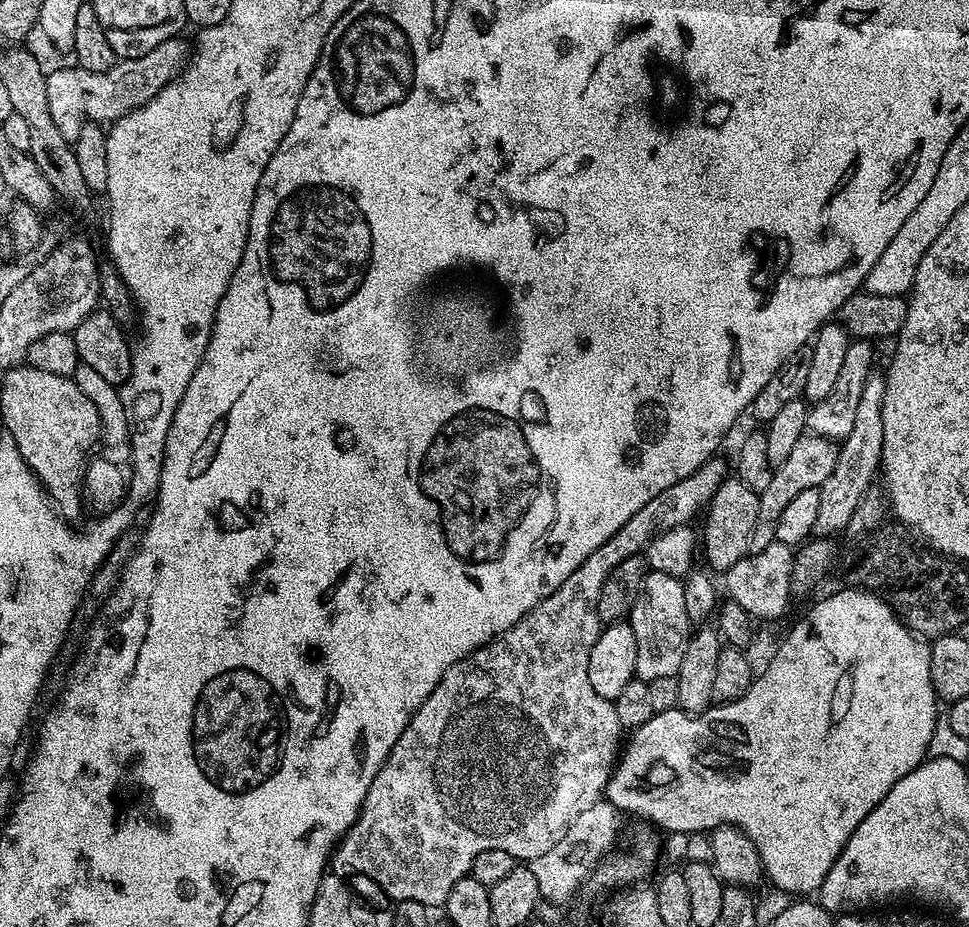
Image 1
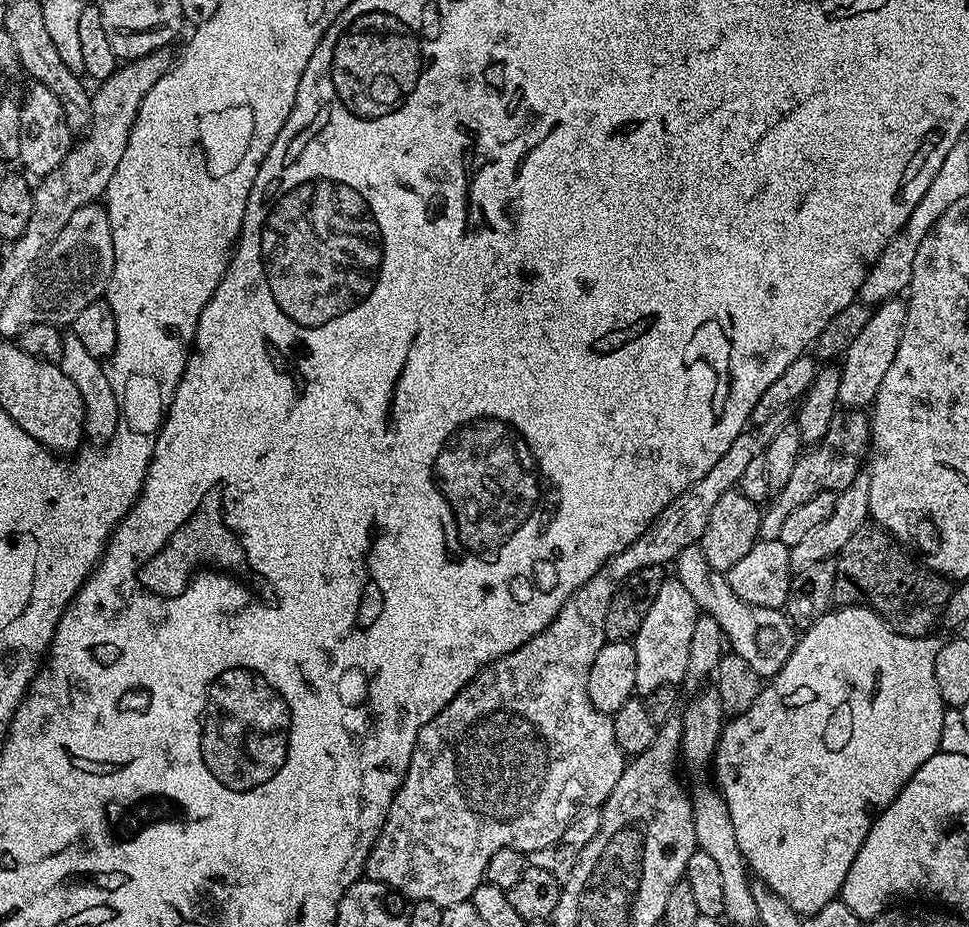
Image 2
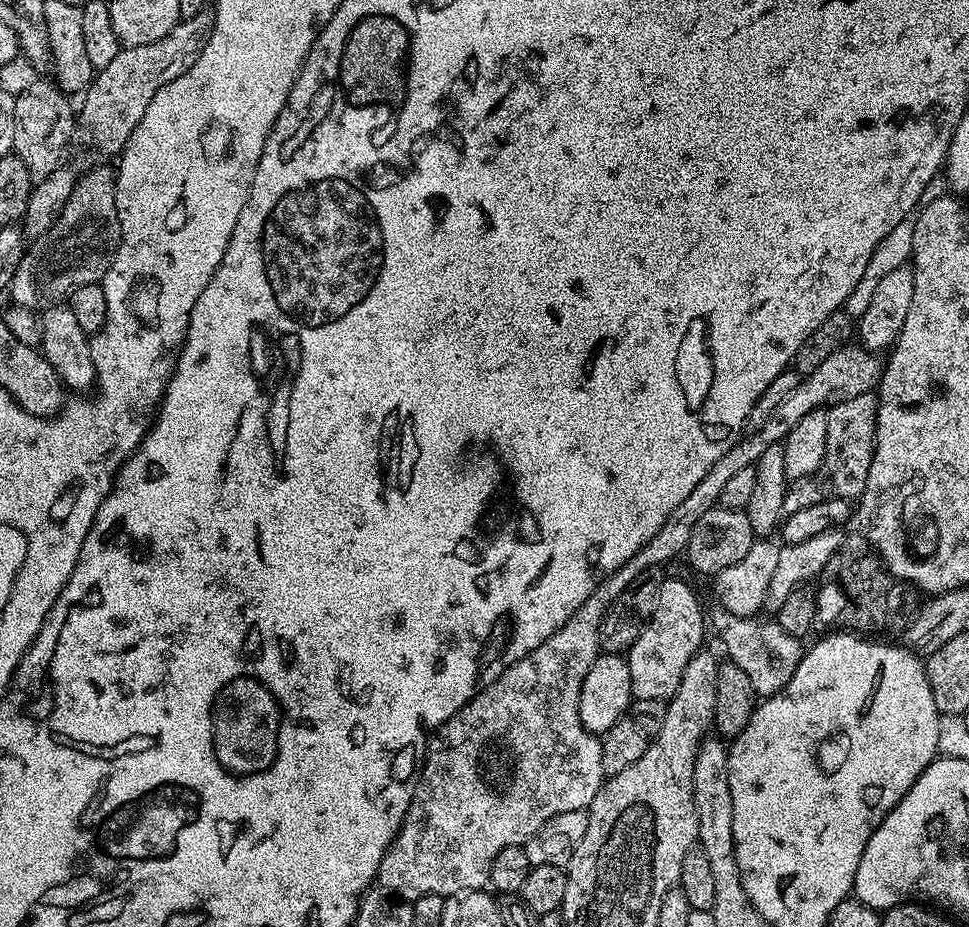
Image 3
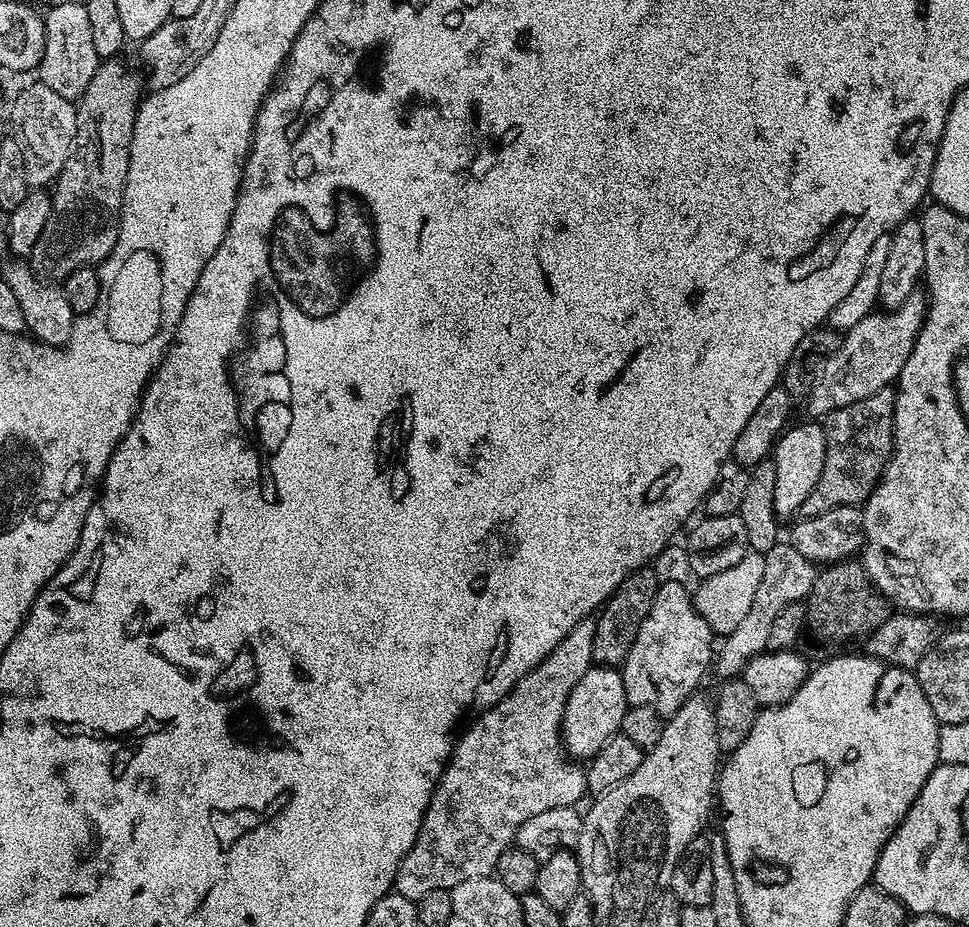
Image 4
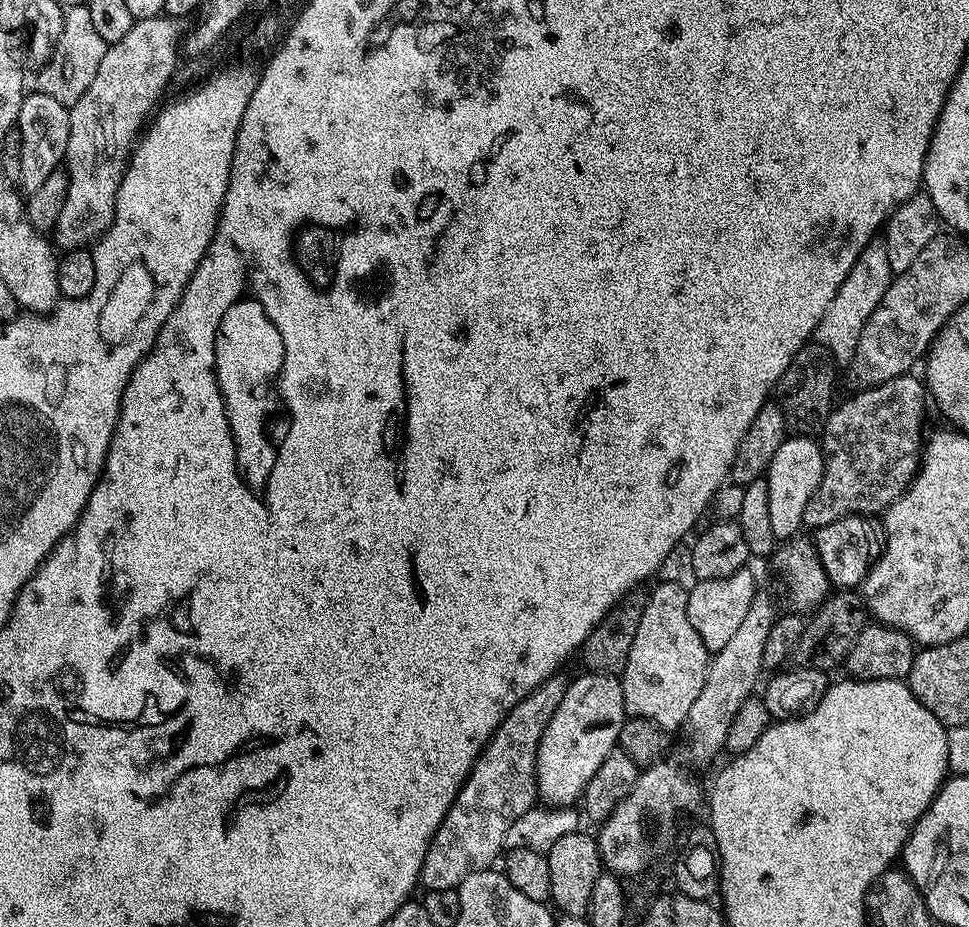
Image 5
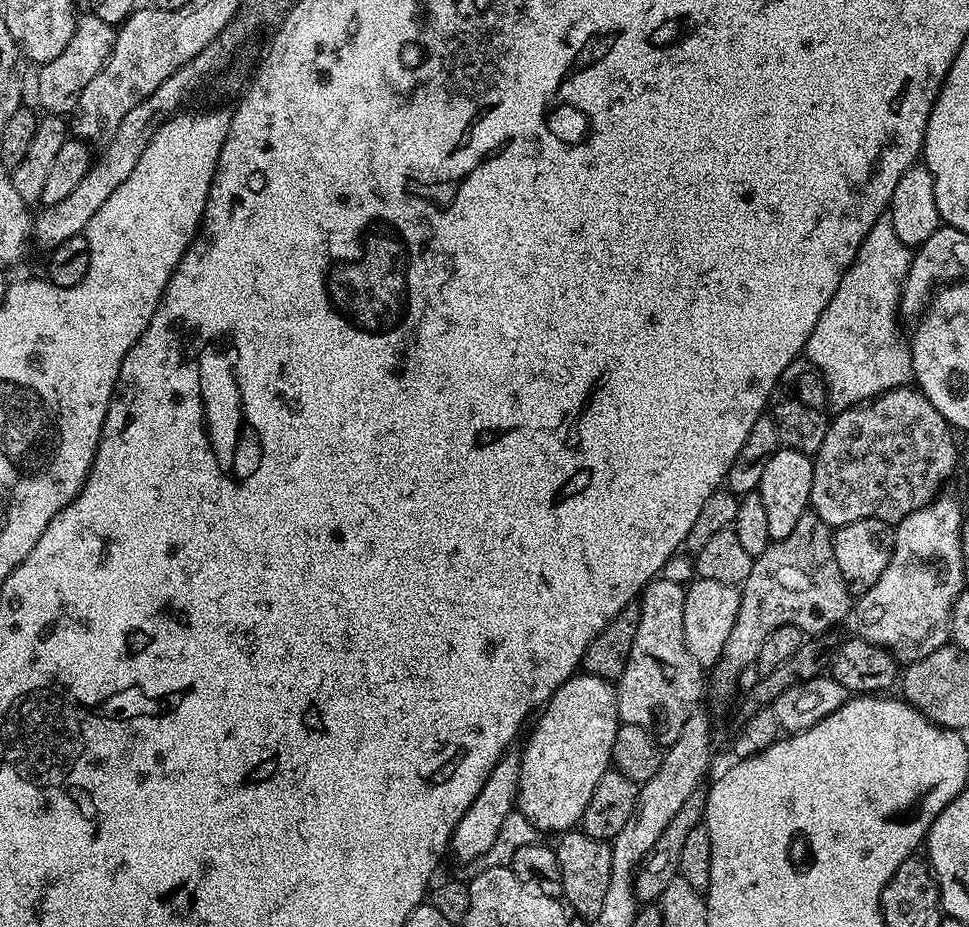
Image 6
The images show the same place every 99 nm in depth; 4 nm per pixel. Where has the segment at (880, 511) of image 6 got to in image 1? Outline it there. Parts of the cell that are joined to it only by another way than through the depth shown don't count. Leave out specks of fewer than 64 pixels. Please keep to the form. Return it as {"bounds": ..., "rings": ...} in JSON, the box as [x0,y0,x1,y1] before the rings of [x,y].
{"bounds":[749,434,840,552],"rings":[[[806,434],[798,438],[794,445],[794,451],[786,457],[786,462],[775,465],[770,486],[766,490],[759,492],[758,502],[758,522],[754,522],[754,534],[750,534],[749,552],[766,550],[766,546],[776,543],[776,531],[778,530],[778,518],[782,510],[786,510],[786,505],[790,503],[797,494],[802,494],[802,490],[819,488],[830,478],[834,466],[838,462],[840,453],[837,441],[828,440],[824,436],[814,436]]]}

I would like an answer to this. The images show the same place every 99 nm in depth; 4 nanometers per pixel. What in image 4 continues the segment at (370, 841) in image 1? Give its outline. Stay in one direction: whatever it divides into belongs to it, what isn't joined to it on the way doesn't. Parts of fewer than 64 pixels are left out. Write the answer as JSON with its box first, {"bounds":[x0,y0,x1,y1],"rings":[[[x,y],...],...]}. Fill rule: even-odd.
{"bounds":[394,290,925,902],"rings":[[[917,290],[902,302],[902,306],[873,310],[853,328],[847,329],[836,351],[819,365],[812,391],[806,397],[808,412],[812,415],[809,417],[826,417],[835,408],[850,406],[850,402],[870,398],[870,394],[878,394],[883,388],[895,385],[906,358],[910,358],[910,350],[914,350],[914,342],[924,325],[925,311],[925,293]],[[595,619],[578,622],[578,626],[554,646],[552,653],[533,672],[523,676],[493,708],[483,709],[477,715],[480,717],[461,736],[459,733],[455,737],[452,755],[432,791],[418,838],[396,871],[394,888],[401,896],[415,902],[430,894],[430,890],[450,890],[458,886],[458,882],[493,875],[500,855],[513,847],[522,822],[545,810],[554,810],[558,806],[571,808],[581,803],[579,800],[588,792],[588,777],[585,769],[565,752],[562,729],[570,690],[578,686],[578,678],[594,664],[595,629]]]}

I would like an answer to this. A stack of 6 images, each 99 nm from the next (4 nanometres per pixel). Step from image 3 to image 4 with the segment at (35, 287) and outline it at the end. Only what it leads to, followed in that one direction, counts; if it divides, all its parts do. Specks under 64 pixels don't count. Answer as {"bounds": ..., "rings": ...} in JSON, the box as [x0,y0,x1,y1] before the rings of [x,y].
{"bounds":[30,62,142,281],"rings":[[[104,62],[96,69],[94,78],[90,78],[90,86],[86,86],[86,90],[78,97],[76,104],[76,137],[72,140],[72,149],[66,158],[66,166],[62,166],[60,176],[55,180],[54,187],[51,189],[52,197],[52,213],[48,218],[48,224],[45,225],[40,237],[34,242],[34,248],[30,257],[30,264],[33,269],[41,277],[51,278],[53,281],[63,281],[65,276],[69,276],[74,270],[79,268],[91,268],[99,265],[106,257],[111,256],[116,241],[118,240],[118,230],[120,229],[120,203],[124,197],[124,186],[128,178],[128,147],[132,141],[132,131],[134,130],[134,122],[136,121],[136,112],[140,107],[142,99],[142,91],[140,92],[140,84],[142,88],[142,80],[135,76],[128,68],[116,64],[120,62]]]}

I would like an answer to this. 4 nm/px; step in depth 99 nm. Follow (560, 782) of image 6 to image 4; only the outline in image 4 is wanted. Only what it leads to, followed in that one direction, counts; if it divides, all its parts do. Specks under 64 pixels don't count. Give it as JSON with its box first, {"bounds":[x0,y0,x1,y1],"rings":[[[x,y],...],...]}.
{"bounds":[562,667,629,762],"rings":[[[615,667],[589,668],[586,674],[582,674],[582,678],[578,678],[578,686],[570,690],[570,698],[566,702],[562,729],[565,752],[580,762],[596,756],[606,741],[619,733],[622,718],[629,706],[624,677]]]}

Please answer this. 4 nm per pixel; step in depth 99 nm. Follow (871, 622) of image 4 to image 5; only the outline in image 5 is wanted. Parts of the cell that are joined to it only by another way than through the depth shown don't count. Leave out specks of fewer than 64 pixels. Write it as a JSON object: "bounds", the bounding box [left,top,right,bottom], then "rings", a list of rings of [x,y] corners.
{"bounds":[790,590,870,673],"rings":[[[836,590],[827,600],[820,603],[820,607],[811,613],[810,619],[802,630],[802,638],[798,638],[798,646],[792,651],[790,660],[797,668],[813,668],[819,672],[831,673],[847,661],[854,642],[862,634],[870,616],[866,611],[865,601],[861,593],[856,590]]]}

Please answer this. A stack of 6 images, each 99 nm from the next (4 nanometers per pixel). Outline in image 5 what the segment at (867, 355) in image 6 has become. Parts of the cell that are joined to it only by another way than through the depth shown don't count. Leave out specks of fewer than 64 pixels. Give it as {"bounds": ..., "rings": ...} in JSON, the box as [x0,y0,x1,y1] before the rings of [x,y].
{"bounds":[814,242,893,361],"rings":[[[873,242],[858,254],[858,262],[846,274],[846,282],[834,294],[834,302],[826,306],[826,314],[822,314],[822,322],[818,322],[814,333],[815,343],[821,344],[832,353],[837,361],[851,361],[856,355],[856,343],[860,332],[864,328],[864,322],[874,314],[878,302],[882,302],[886,290],[892,285],[893,275],[890,273],[890,254],[886,254],[886,246],[883,242]]]}

